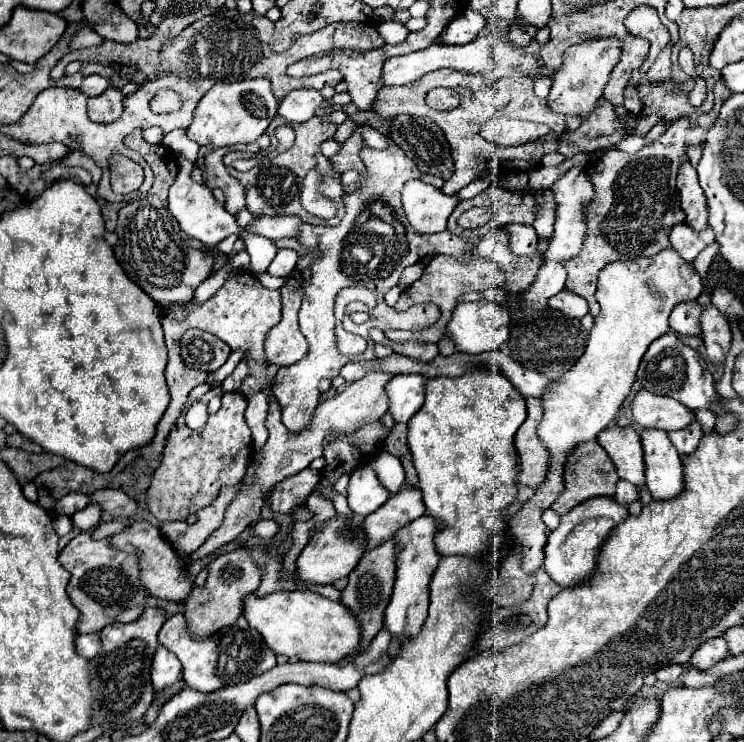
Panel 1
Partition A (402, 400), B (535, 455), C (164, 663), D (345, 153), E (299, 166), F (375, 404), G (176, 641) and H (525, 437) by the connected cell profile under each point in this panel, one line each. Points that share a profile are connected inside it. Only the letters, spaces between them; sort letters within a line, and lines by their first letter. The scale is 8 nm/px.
A
B H
C
D
E
F
G

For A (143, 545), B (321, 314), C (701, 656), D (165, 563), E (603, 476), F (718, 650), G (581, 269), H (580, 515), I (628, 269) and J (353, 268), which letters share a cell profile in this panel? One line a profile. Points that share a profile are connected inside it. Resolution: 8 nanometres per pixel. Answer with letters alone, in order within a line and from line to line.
A D
B J
C F
E
G
H
I

